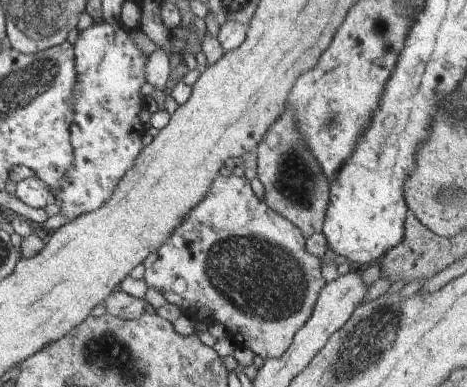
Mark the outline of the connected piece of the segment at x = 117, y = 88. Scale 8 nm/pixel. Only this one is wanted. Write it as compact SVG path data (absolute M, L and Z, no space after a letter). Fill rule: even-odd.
M122 21L94 22L82 30L73 45L78 77L73 87L70 126L73 166L69 167L65 179L58 180L53 195L53 202L60 205L59 214L68 222L102 207L144 147L142 137L146 125L140 121L140 111L150 106L151 100L140 93L140 87L146 82L144 67L149 56L138 48L129 33Z

